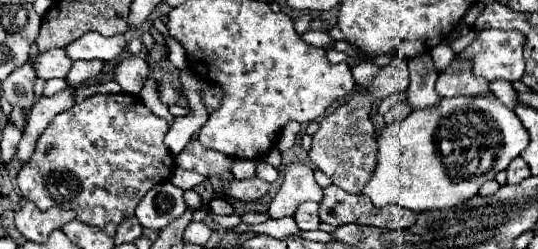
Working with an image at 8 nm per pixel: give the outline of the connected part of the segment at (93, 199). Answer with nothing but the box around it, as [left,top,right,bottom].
[16,93,174,227]

